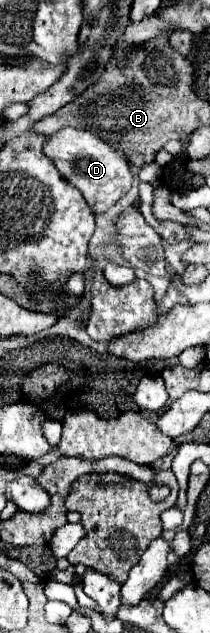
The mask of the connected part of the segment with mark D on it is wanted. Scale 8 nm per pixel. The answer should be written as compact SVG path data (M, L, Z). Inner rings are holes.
M58 130L46 142L44 152L54 160L60 174L84 194L92 212L104 212L106 208L114 206L132 186L132 172L124 154L88 130Z

